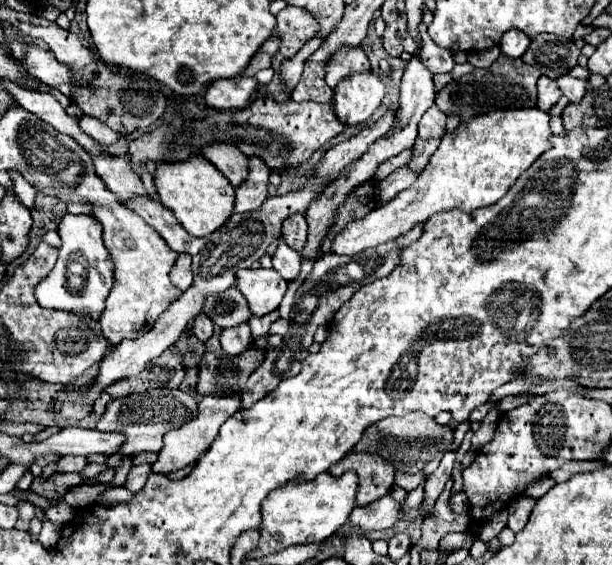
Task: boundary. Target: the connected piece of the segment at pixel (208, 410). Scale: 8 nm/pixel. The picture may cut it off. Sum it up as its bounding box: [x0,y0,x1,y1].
[151,397,241,473]

